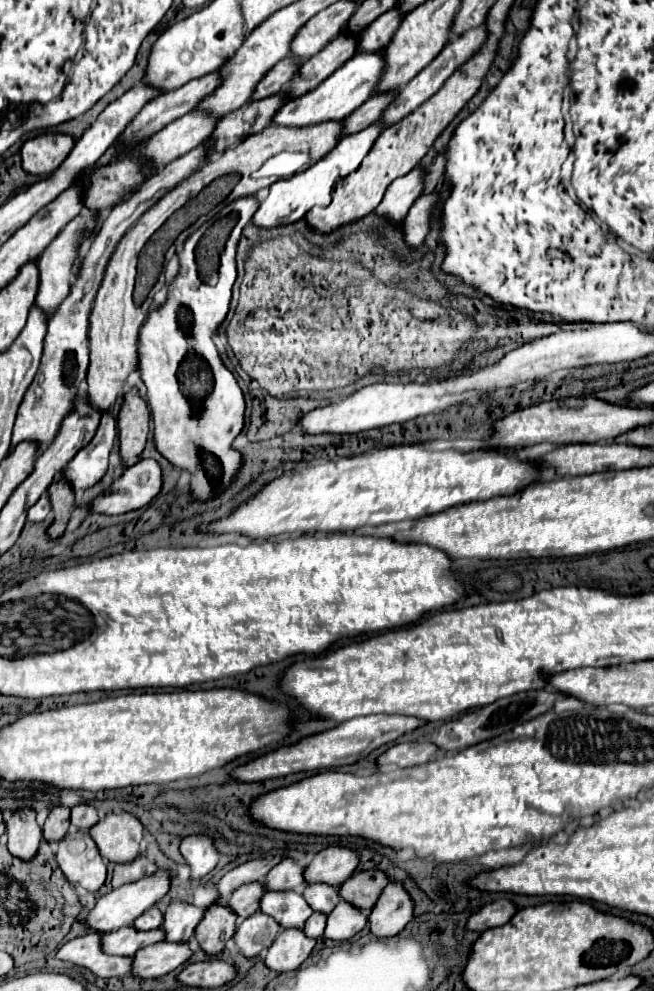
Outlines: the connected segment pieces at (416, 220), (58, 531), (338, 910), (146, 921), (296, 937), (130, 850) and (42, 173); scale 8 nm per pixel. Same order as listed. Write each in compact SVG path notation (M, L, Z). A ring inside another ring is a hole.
M422 195L420 199L414 201L410 211L404 217L402 225L402 235L404 243L410 249L418 249L428 233L428 219L432 209L438 207L438 197L436 195Z
M60 473L60 477L52 481L52 485L48 487L48 495L50 495L52 511L54 511L54 521L48 527L48 537L58 539L64 535L66 525L72 517L72 511L76 509L76 493Z
M340 901L328 915L328 925L326 925L324 937L334 939L334 941L350 939L364 929L366 921L368 921L368 917L358 907L350 905L346 901Z
M152 907L150 911L144 911L136 921L134 921L134 927L136 929L142 929L142 931L148 931L148 929L154 929L154 927L160 927L162 925L162 913Z
M284 929L270 945L266 965L278 973L298 969L312 953L316 941L306 937L302 929Z
M108 813L88 831L94 843L110 861L126 863L140 853L142 823L130 813Z
M44 133L26 141L20 149L22 167L36 177L48 177L72 151L72 137L62 133Z

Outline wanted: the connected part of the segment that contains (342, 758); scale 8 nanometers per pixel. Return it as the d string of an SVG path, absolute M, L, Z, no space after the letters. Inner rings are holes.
M366 715L362 719L350 719L336 729L330 729L330 731L314 735L314 737L306 737L290 747L280 747L272 753L266 753L264 757L254 759L248 765L238 767L234 771L234 779L236 781L262 781L262 779L286 777L286 775L300 773L300 771L322 771L322 769L330 769L330 767L352 765L360 759L368 757L378 747L388 745L406 733L412 733L414 729L418 729L422 725L426 725L426 721L412 719L406 715Z

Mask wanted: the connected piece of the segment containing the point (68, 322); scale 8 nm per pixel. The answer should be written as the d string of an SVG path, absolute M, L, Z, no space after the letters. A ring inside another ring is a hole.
M200 145L194 151L188 151L186 155L182 155L180 159L168 163L166 167L156 171L152 177L148 177L124 201L120 201L102 223L98 223L94 235L88 239L88 247L86 247L84 255L80 257L80 261L76 265L74 283L70 285L68 297L56 307L54 317L48 321L48 333L44 339L44 353L42 353L38 373L36 373L32 385L28 387L24 401L18 407L14 435L12 435L12 439L14 439L12 447L20 441L36 441L38 445L50 443L50 439L54 439L54 435L58 433L62 417L70 411L74 395L86 391L86 369L88 369L88 353L90 353L88 351L88 317L90 317L92 301L94 301L94 295L96 295L100 281L104 277L104 269L106 269L110 255L112 255L116 243L120 241L120 237L124 235L124 231L134 221L138 221L138 217L144 211L148 211L166 191L170 191L176 183L180 183L182 179L192 175L200 167L204 155L206 155L206 147Z

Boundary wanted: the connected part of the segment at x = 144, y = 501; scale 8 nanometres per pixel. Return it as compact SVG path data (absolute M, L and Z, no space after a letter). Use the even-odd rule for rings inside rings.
M140 459L138 465L128 467L110 487L104 495L94 499L92 511L94 513L106 513L106 515L120 515L128 511L136 511L146 507L162 487L160 467L154 467L152 459ZM142 473L150 473L148 481L144 485L138 485L138 477Z

